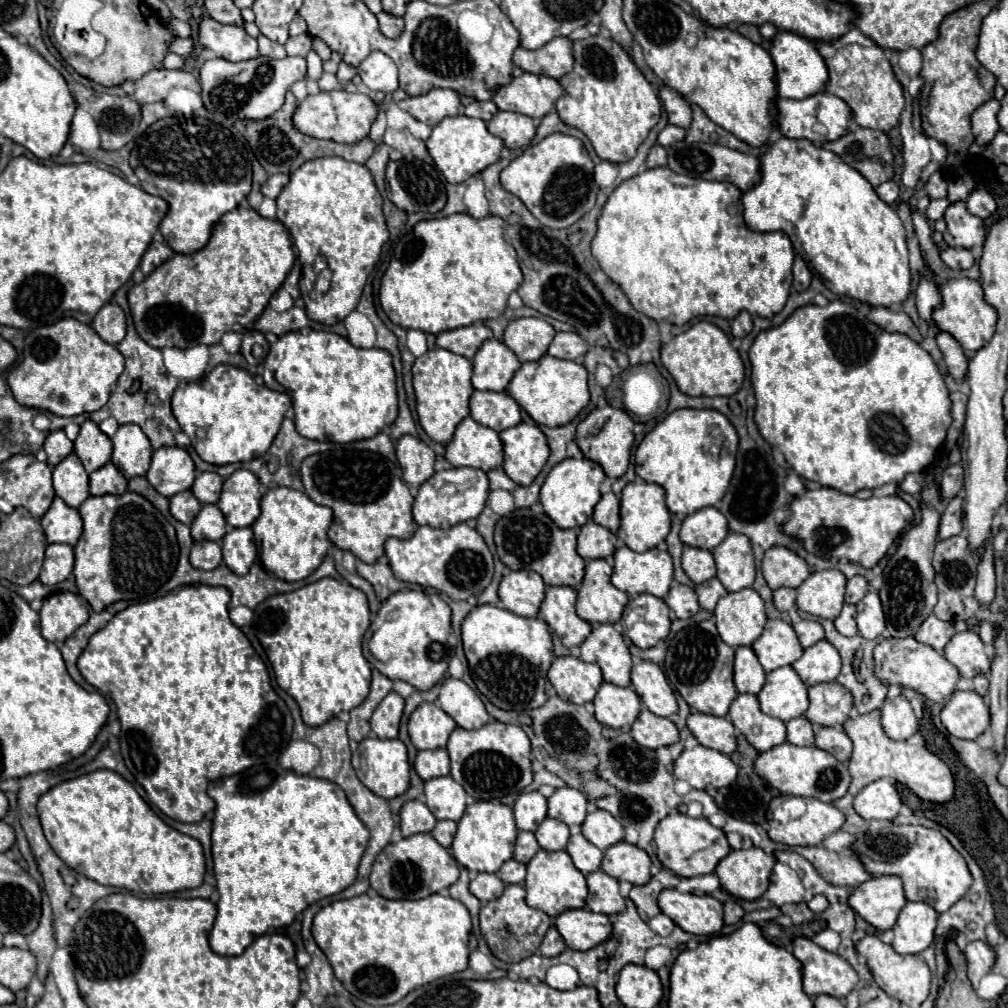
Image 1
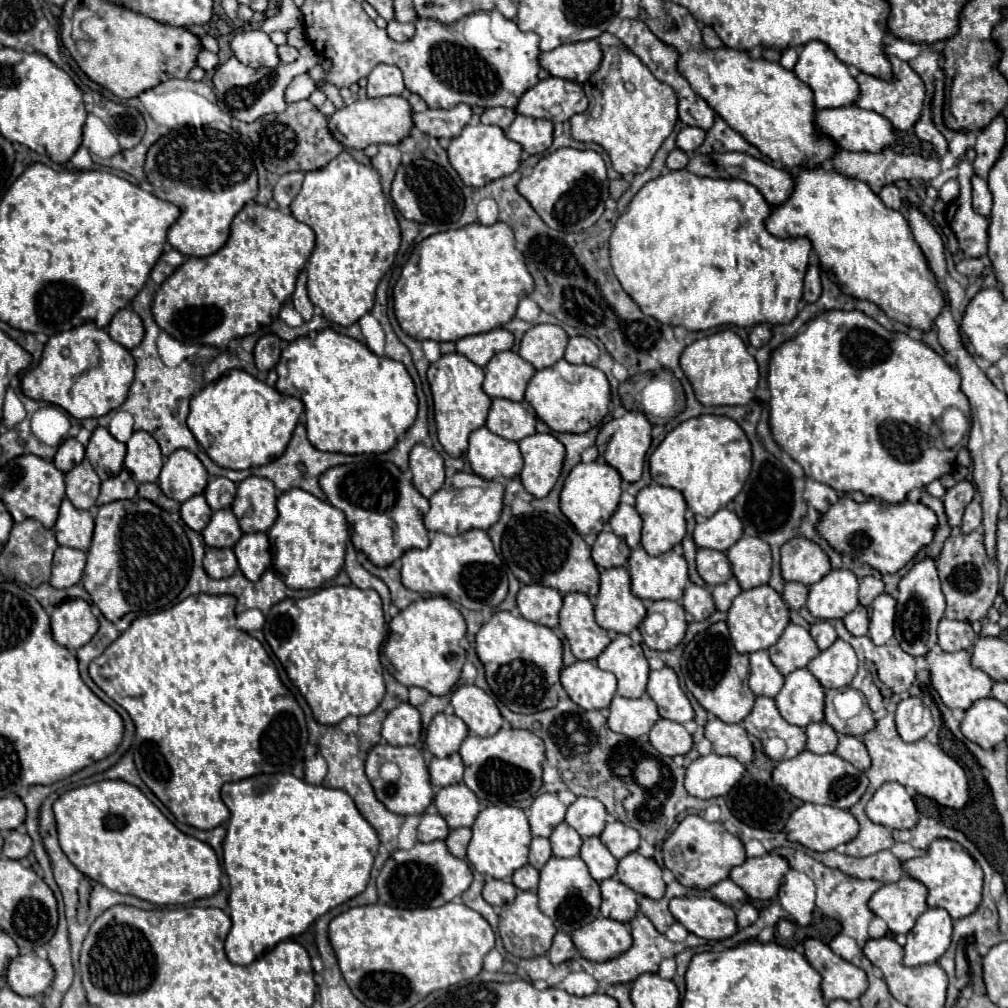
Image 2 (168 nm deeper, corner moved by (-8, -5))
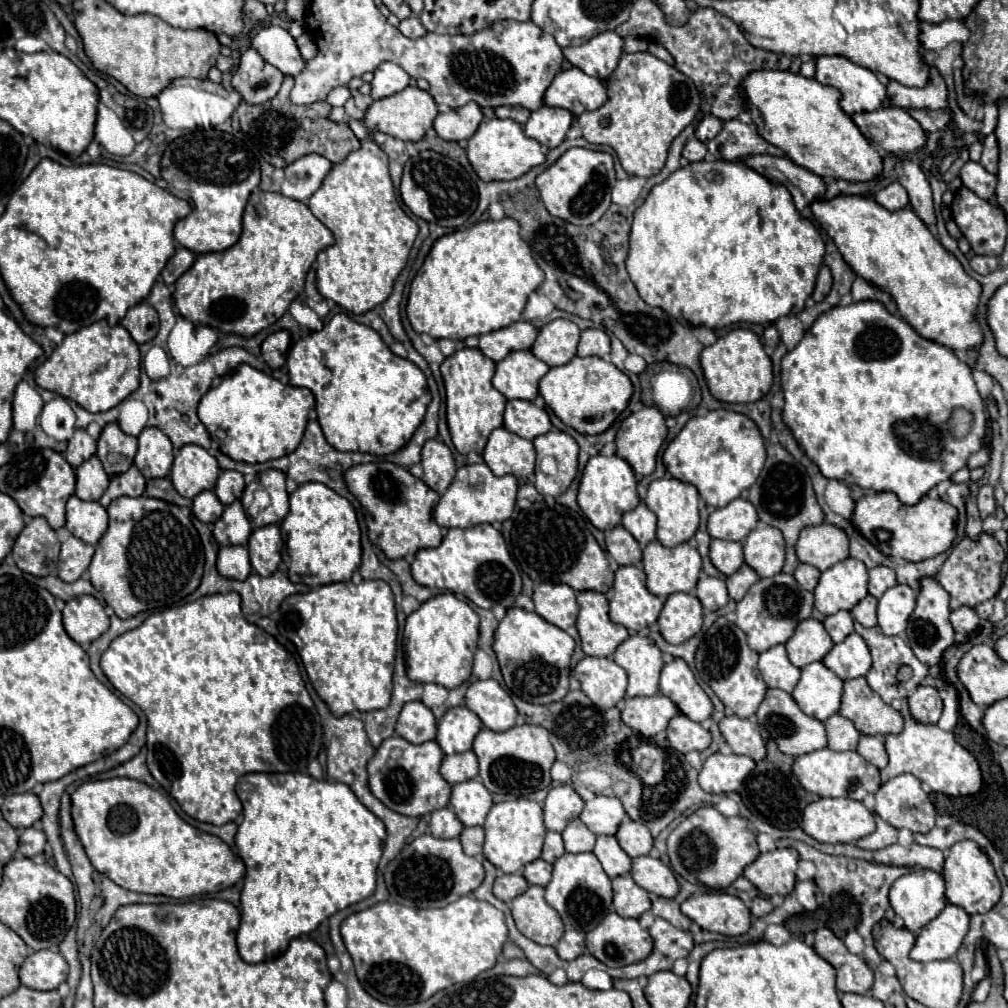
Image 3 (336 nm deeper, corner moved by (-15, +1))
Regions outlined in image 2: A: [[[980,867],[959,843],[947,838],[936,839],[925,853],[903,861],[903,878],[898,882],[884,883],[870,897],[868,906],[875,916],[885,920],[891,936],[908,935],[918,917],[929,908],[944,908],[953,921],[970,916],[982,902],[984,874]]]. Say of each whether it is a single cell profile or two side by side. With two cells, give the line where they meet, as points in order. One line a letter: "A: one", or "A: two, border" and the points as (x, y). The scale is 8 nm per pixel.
A: two, border (905, 875), (907, 874), (917, 879), (925, 887), (927, 890), (926, 903), (929, 907)

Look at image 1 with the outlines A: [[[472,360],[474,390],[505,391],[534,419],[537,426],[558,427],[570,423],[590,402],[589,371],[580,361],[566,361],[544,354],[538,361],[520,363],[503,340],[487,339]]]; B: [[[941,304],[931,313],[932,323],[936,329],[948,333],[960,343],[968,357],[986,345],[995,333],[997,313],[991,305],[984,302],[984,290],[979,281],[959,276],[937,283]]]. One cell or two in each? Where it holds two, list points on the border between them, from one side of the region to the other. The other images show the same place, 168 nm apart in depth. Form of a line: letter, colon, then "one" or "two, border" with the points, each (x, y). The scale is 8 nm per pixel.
A: two, border (521, 363), (507, 383), (506, 391)
B: one

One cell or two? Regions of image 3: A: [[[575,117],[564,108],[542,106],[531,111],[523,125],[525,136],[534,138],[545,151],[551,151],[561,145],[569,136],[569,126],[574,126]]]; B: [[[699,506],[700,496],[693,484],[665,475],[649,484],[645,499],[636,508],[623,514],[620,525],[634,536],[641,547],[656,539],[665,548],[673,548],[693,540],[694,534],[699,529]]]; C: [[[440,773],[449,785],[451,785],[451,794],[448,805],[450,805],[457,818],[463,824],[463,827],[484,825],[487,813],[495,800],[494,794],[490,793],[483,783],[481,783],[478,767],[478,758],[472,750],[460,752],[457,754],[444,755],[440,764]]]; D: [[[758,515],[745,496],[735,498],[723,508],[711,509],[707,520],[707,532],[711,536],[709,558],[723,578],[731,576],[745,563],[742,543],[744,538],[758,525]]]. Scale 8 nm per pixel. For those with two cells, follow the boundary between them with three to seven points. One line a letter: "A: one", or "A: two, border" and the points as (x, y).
A: one
B: two, border (642, 502), (656, 517), (656, 538)
C: two, border (478, 778), (465, 779), (451, 785)
D: two, border (712, 539), (719, 538), (742, 542)

